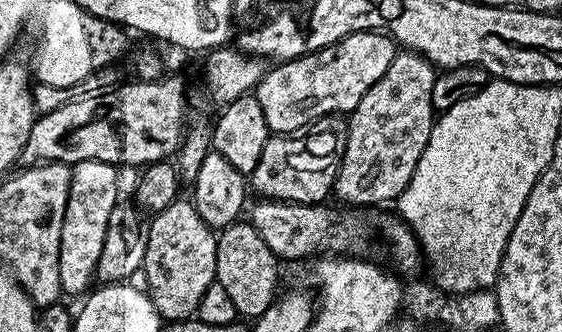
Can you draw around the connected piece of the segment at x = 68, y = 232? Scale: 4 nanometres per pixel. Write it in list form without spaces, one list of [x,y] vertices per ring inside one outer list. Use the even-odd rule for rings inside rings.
[[[86,160],[72,167],[69,202],[65,206],[59,247],[61,289],[66,295],[68,292],[71,296],[82,297],[92,287],[91,280],[96,279],[95,267],[99,261],[101,248],[105,246],[109,214],[113,214],[113,206],[121,200],[119,172],[120,169],[116,165],[96,160]]]

